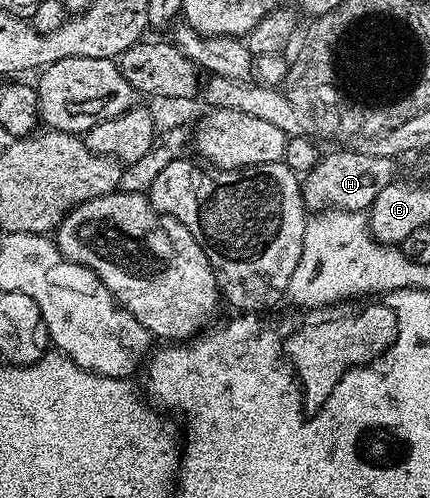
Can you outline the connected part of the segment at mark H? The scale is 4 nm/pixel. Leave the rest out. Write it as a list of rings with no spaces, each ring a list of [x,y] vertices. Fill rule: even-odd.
[[[353,147],[327,152],[320,158],[317,167],[302,178],[303,203],[308,210],[344,209],[350,213],[370,210],[373,199],[396,180],[396,162],[389,157],[361,155]]]

